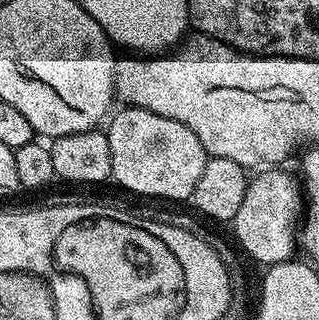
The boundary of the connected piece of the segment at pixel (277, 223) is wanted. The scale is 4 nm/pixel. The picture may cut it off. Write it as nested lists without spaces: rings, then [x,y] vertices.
[[[272,167],[267,171],[260,171],[255,174],[248,182],[248,190],[242,199],[242,207],[238,207],[238,215],[230,223],[230,229],[236,232],[235,244],[245,253],[256,261],[261,261],[261,266],[277,265],[289,260],[292,253],[298,249],[298,210],[302,205],[302,197],[298,192],[298,181],[288,173],[282,172],[279,168]]]

